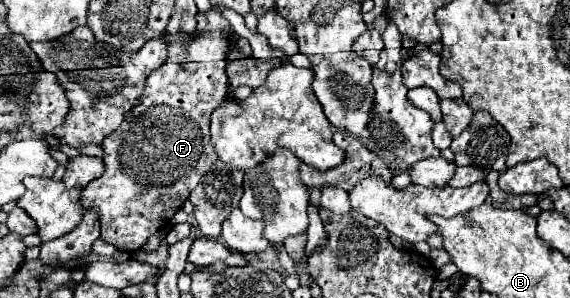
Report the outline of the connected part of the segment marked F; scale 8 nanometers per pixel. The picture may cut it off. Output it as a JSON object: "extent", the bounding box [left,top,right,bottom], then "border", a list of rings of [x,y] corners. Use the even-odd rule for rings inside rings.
{"extent":[81,32,229,252],"border":[[[197,32],[193,38],[187,38],[187,36],[175,36],[175,40],[169,44],[169,62],[161,64],[157,70],[151,72],[151,76],[147,78],[145,82],[145,92],[141,94],[141,98],[135,102],[133,110],[127,114],[127,118],[123,120],[123,124],[103,140],[103,150],[105,150],[105,156],[103,156],[103,162],[105,162],[105,172],[89,182],[89,186],[83,188],[81,192],[81,202],[83,202],[83,208],[97,208],[99,214],[101,214],[101,234],[103,234],[103,240],[113,244],[115,248],[123,250],[123,252],[137,252],[151,234],[159,232],[173,216],[177,210],[181,210],[183,202],[187,200],[189,192],[199,184],[201,176],[207,174],[211,170],[211,166],[217,162],[217,154],[213,150],[213,144],[209,140],[209,116],[211,112],[217,108],[217,104],[221,104],[227,96],[227,76],[225,76],[225,66],[227,66],[227,60],[225,60],[225,54],[229,52],[229,38],[225,34],[219,34],[219,36],[213,36],[213,32],[207,32],[207,34],[201,34]]]}

